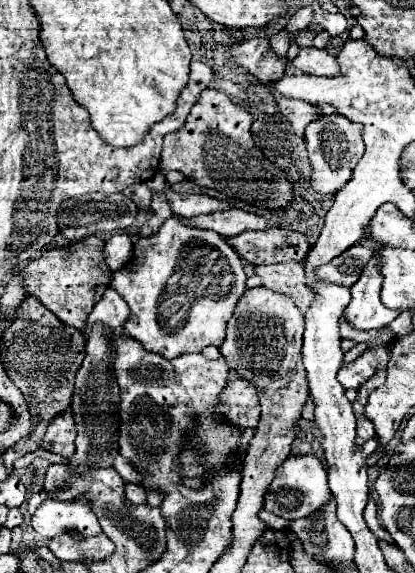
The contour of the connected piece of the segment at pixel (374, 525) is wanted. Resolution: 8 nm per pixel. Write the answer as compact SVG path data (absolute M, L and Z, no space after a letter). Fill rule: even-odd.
M369 496L367 506L365 506L365 520L367 520L367 526L371 528L371 532L375 532L375 536L377 536L377 538L383 538L383 540L393 542L393 540L391 540L391 536L389 536L389 532L385 532L385 530L379 526L379 522L377 522L377 504L373 502L373 498L371 498L371 496Z

